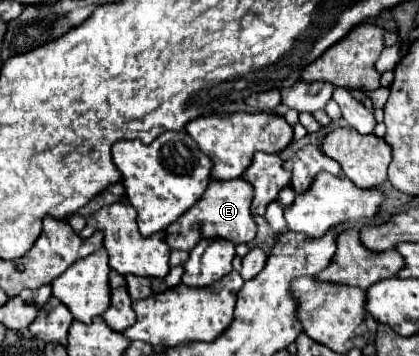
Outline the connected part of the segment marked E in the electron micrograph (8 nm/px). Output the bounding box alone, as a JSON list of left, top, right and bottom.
[164,180,256,252]

